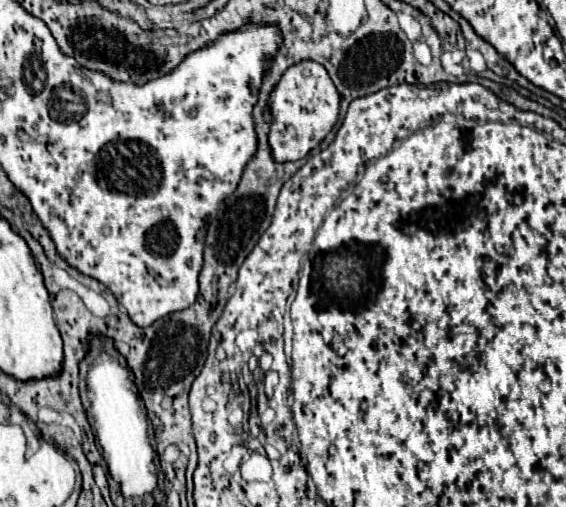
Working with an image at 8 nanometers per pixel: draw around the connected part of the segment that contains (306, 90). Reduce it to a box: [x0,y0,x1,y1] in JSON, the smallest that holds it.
[268,61,340,163]

